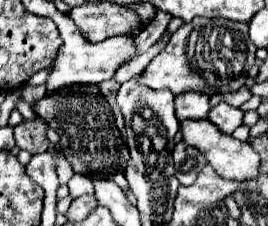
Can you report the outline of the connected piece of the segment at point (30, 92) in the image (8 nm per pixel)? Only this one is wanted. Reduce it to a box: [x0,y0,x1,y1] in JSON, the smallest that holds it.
[21,84,46,104]

